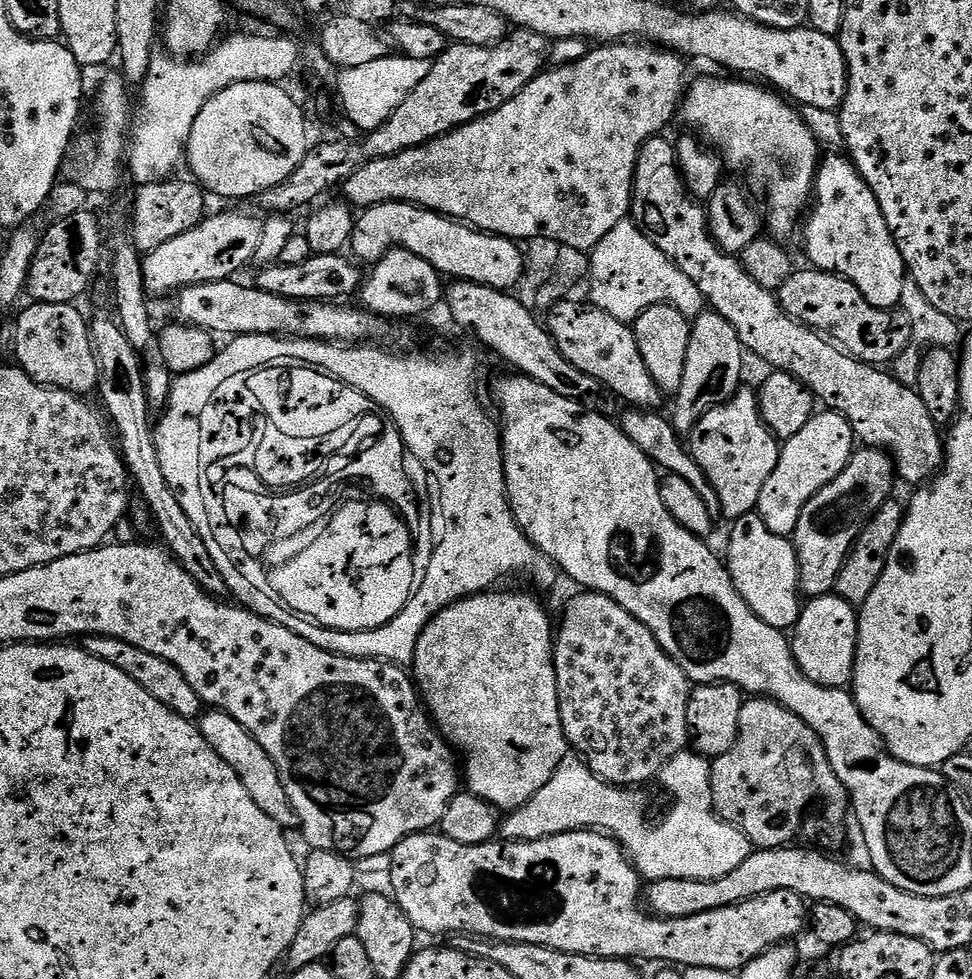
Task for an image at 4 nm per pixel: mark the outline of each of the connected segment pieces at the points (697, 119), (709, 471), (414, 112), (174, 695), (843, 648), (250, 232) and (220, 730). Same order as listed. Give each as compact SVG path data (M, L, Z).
M716 76L693 79L680 102L678 116L697 128L695 131L719 151L729 169L760 176L761 182L768 184L766 224L770 232L772 228L773 237L785 238L795 228L797 231L798 221L813 199L816 171L822 159L820 144L783 95L744 78L732 79L736 80L719 80Z
M742 386L727 402L714 406L696 423L686 447L694 462L702 466L710 486L714 486L725 521L731 522L756 511L762 486L766 486L774 466L778 466L782 444L762 418L757 389Z
M516 28L492 47L453 43L432 61L430 74L410 90L406 102L402 102L402 106L398 106L396 113L386 118L382 126L367 133L362 142L335 138L317 148L316 145L309 147L294 174L290 174L290 178L282 178L278 186L259 192L254 197L254 204L264 214L296 214L299 208L307 209L321 199L319 196L323 192L339 189L344 180L367 160L386 158L428 144L479 116L498 110L498 106L510 102L514 94L521 92L534 77L545 71L549 60L548 37L528 28Z
M85 636L82 647L84 651L94 654L94 658L102 658L102 662L110 662L110 666L118 666L122 674L130 674L130 678L134 678L134 682L138 682L138 686L142 686L142 690L150 694L150 698L158 698L162 706L174 710L182 718L195 721L201 715L202 701L190 686L190 682L186 682L186 674L182 674L178 666L166 662L166 658L158 658L158 654L138 650L138 646L130 646L130 642L122 642L122 638L109 636Z
M835 594L811 597L801 607L800 617L790 632L790 643L796 664L814 682L827 688L848 688L858 646L857 609Z
M220 212L217 216L209 215L201 220L198 226L186 230L186 234L178 234L178 238L170 238L158 250L147 253L144 262L144 289L149 297L168 296L179 293L182 288L189 288L195 284L218 282L219 280L233 279L249 263L255 261L258 242L262 239L262 226L264 220L259 215L251 216L248 212Z
M205 711L199 717L198 727L202 738L206 738L206 742L210 742L214 754L218 754L218 758L222 758L222 762L226 762L226 766L230 766L234 770L234 774L238 774L242 786L246 786L246 794L250 794L250 798L254 798L254 806L258 806L258 810L262 810L262 814L274 818L274 822L281 828L291 829L291 824L293 827L297 823L297 818L290 798L286 794L286 786L282 782L278 766L269 758L266 750L262 750L262 746L258 746L256 739L242 726L238 726L238 722L234 722L234 718L230 718L230 714L225 712Z

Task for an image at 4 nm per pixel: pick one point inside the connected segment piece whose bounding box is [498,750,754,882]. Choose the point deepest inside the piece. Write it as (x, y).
(690, 841)

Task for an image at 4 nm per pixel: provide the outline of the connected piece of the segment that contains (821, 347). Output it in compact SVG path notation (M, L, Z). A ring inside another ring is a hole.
M664 134L651 136L642 146L632 187L631 219L652 239L654 246L658 246L658 250L662 250L662 254L666 254L666 258L670 258L670 262L674 262L674 266L678 266L678 270L682 270L682 274L686 274L686 278L690 278L690 282L698 286L707 307L722 314L722 318L726 318L726 322L734 326L741 344L751 355L753 352L758 359L765 360L769 369L788 372L798 378L825 409L845 416L861 445L881 449L892 457L901 481L905 480L911 486L920 486L931 480L944 462L946 440L942 435L941 425L930 418L930 410L926 410L926 402L922 402L920 393L915 387L903 385L891 371L857 360L829 337L799 324L797 320L791 320L782 310L777 293L758 286L758 282L754 282L754 278L746 274L743 264L735 255L726 254L716 245L716 239L708 229L705 205L688 193L676 164L676 145L666 137Z

